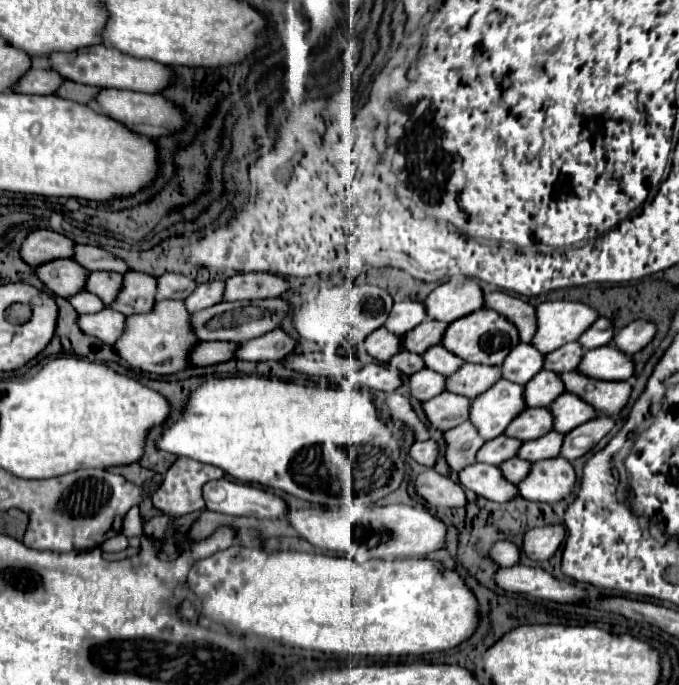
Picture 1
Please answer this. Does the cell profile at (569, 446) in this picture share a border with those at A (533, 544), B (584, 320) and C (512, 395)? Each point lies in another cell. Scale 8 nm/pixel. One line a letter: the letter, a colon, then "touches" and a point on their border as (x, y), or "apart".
A: apart
B: apart
C: apart

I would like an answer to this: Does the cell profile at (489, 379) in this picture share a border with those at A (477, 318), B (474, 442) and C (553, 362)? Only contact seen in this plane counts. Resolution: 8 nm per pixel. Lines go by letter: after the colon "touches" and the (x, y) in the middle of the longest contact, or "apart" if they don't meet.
A: touches (482, 363)
B: apart
C: apart

